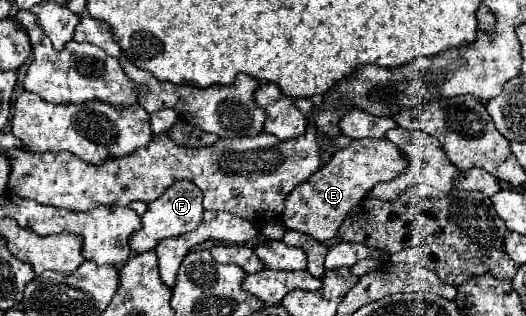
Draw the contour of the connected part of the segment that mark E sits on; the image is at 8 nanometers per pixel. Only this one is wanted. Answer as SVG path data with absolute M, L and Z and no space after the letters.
M362 138L354 140L352 146L338 150L326 166L322 166L316 174L312 174L306 182L298 184L288 198L284 200L282 222L286 228L300 230L304 234L314 236L324 242L336 236L338 226L344 222L348 212L358 206L364 198L366 190L370 190L378 182L386 182L396 178L406 168L406 156L384 138Z

